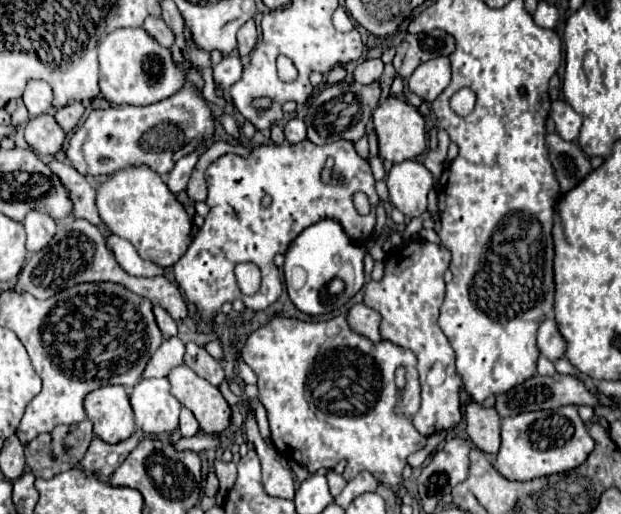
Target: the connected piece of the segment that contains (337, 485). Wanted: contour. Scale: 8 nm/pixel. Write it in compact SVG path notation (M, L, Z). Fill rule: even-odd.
M329 473L327 481L329 481L329 491L331 491L333 497L337 497L343 491L343 487L347 485L347 481L341 475L337 475L337 473Z

